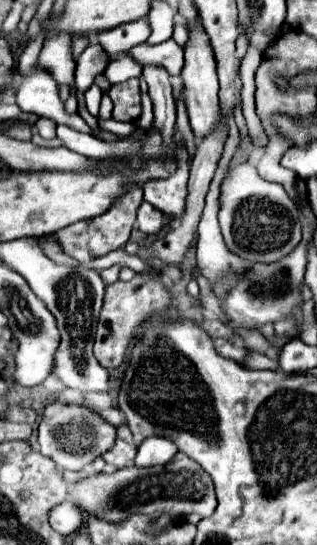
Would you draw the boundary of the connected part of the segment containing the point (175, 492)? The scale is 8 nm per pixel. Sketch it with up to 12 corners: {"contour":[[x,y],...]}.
{"contour":[[178,452],[70,486],[82,514],[206,518],[212,478]]}

